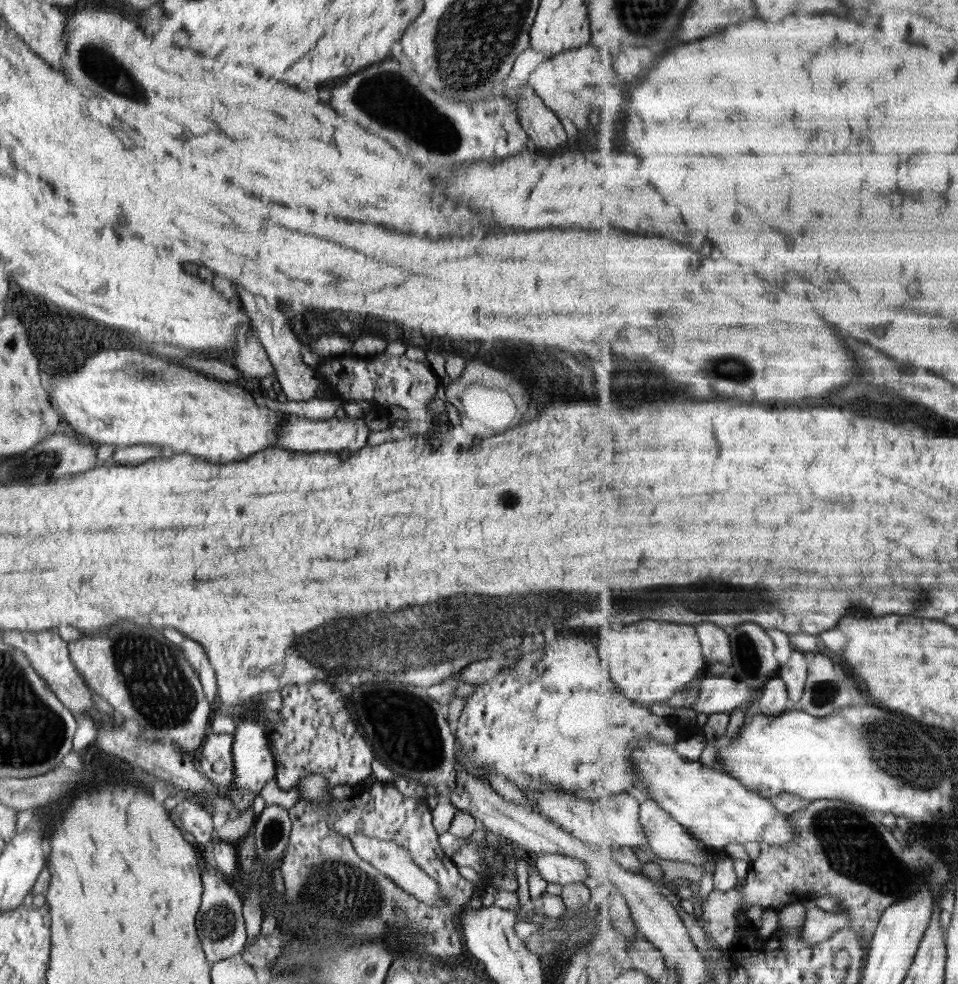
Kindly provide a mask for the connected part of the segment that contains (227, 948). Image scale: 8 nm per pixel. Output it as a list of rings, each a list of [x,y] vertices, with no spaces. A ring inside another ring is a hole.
[[[201,862],[203,895],[196,916],[196,928],[208,962],[226,960],[240,955],[247,944],[247,930],[243,917],[243,899],[239,888],[231,882],[211,863]]]

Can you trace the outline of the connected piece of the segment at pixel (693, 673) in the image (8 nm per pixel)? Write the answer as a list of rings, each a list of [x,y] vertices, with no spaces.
[[[644,620],[638,624],[628,626],[626,630],[602,630],[596,634],[596,652],[598,656],[604,656],[604,664],[614,664],[614,680],[626,690],[626,694],[634,700],[640,700],[647,705],[666,701],[678,692],[688,688],[690,684],[700,679],[708,671],[710,662],[702,637],[696,626],[690,624],[674,624],[674,622],[660,622],[660,620]]]

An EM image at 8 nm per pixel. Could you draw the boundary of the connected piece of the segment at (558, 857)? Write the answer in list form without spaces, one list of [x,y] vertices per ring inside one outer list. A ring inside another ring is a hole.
[[[549,852],[534,857],[533,863],[546,882],[562,885],[589,882],[585,864],[571,856]]]

